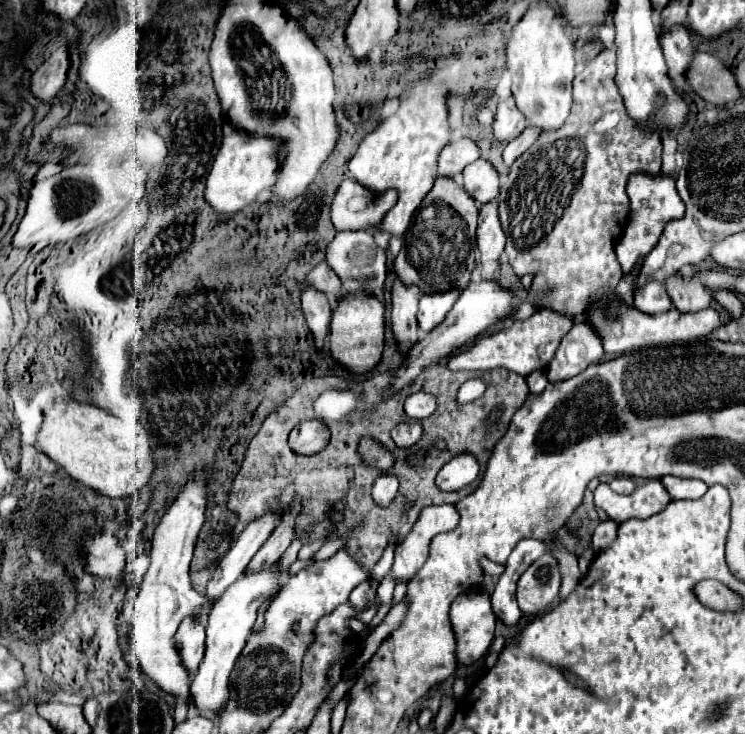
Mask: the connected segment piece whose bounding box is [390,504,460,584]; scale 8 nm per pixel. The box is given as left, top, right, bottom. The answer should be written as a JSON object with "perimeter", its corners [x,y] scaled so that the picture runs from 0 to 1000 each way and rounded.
{"perimeter":[[[604,687],[569,692],[561,703],[561,711],[550,722],[550,728],[529,752],[529,768],[523,777],[523,782],[529,785],[529,793],[537,796],[550,790],[569,771],[577,736],[585,728],[609,722],[615,717],[615,708],[617,708],[617,700],[612,692],[604,692]]]}

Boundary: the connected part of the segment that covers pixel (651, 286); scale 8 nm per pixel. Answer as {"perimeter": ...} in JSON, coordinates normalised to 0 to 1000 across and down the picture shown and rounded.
{"perimeter":[[[870,384],[864,392],[859,392],[851,401],[851,417],[862,422],[864,428],[891,428],[902,422],[902,409],[894,401],[891,387],[886,384]]]}

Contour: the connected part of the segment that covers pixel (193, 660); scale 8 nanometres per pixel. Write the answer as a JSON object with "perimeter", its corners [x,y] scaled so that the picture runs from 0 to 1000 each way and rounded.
{"perimeter":[[[250,842],[234,864],[234,883],[239,886],[250,916],[255,921],[263,918],[266,905],[274,894],[274,853],[260,853],[260,847]]]}

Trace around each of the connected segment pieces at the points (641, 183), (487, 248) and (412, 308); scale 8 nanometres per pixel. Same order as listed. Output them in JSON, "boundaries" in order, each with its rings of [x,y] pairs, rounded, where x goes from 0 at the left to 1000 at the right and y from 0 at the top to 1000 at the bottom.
{"boundaries":[[[[851,237],[843,248],[843,270],[846,270],[846,300],[843,300],[843,308],[827,335],[827,349],[830,349],[830,357],[835,362],[835,371],[838,373],[846,373],[851,368],[851,362],[856,357],[862,357],[867,351],[867,346],[872,346],[872,341],[883,332],[889,316],[891,316],[891,308],[902,300],[910,300],[918,294],[918,275],[915,270],[910,267],[910,259],[907,259],[907,248],[902,243],[894,243],[889,237],[883,237],[881,243],[872,243],[867,237]]],[[[663,270],[655,278],[644,281],[644,294],[642,294],[642,338],[647,346],[647,379],[650,381],[663,381],[663,371],[668,368],[668,351],[677,341],[679,322],[674,316],[674,305],[668,297],[668,272]]],[[[537,379],[529,381],[526,390],[526,450],[534,463],[537,480],[550,477],[550,471],[561,463],[561,409],[564,409],[561,390],[545,390]]]]}

